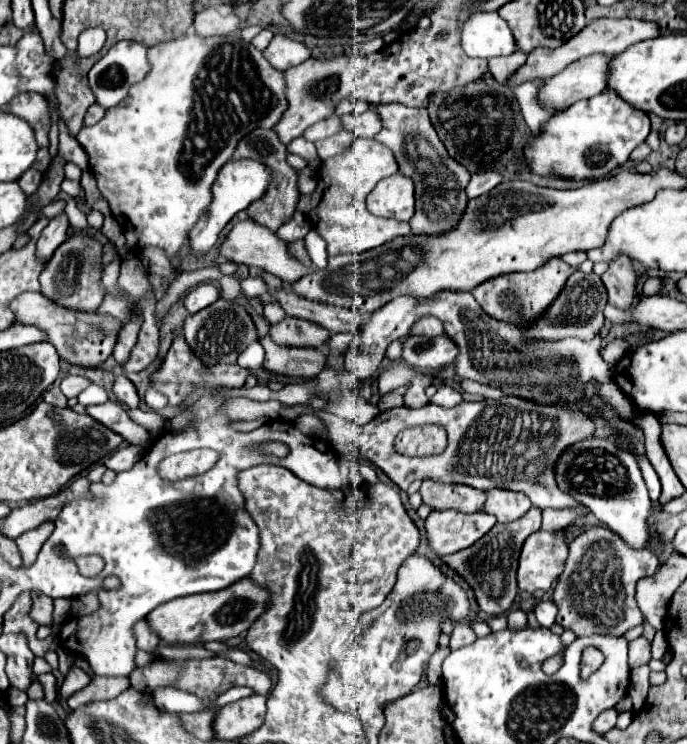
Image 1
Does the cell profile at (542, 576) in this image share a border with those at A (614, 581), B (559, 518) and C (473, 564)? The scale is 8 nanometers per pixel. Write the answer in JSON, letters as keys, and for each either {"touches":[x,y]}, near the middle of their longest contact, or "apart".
{"A":{"touches":[565,561]},"B":{"touches":[552,530]},"C":{"touches":[519,557]}}

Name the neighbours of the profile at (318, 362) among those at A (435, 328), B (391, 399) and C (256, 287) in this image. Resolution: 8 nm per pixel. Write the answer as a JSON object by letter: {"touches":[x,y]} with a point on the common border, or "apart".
{"A":"apart","B":"apart","C":"apart"}

